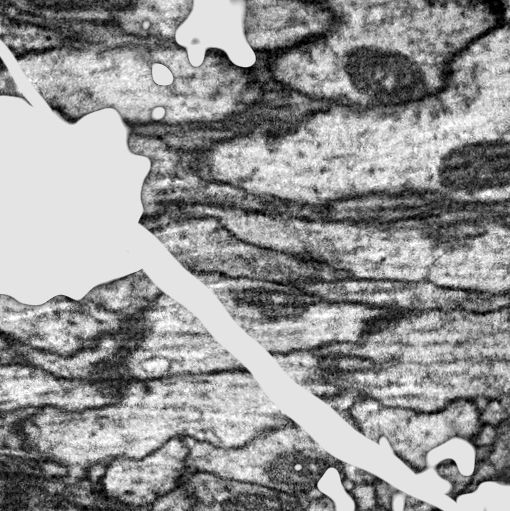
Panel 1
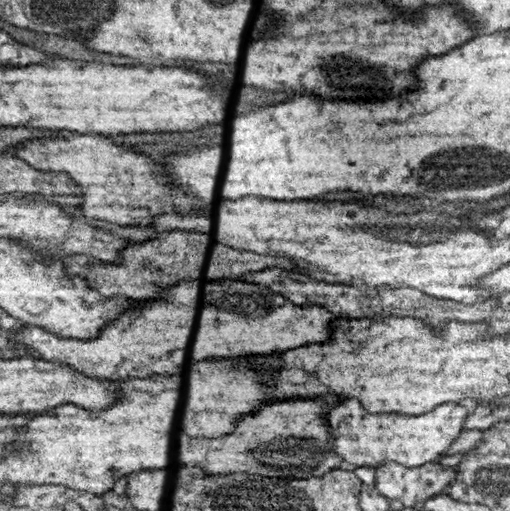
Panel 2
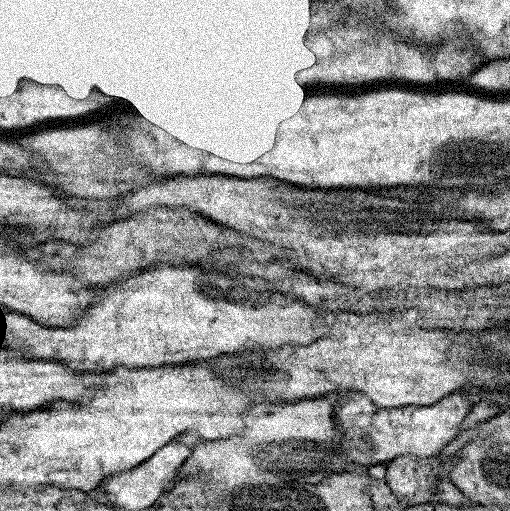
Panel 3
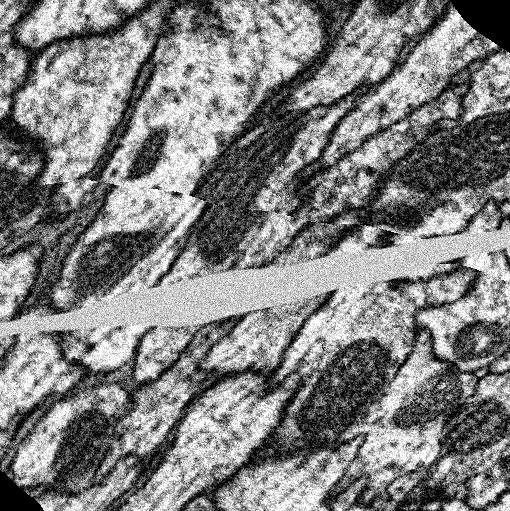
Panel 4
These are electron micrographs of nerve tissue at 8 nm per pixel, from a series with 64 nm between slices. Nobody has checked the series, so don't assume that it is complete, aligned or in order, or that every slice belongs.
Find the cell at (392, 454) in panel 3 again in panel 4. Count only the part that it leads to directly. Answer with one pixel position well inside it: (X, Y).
(473, 336)

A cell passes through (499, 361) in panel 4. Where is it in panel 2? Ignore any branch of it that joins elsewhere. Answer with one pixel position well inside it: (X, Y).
(378, 508)

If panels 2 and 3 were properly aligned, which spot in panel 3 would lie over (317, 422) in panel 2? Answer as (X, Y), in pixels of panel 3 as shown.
(330, 422)

